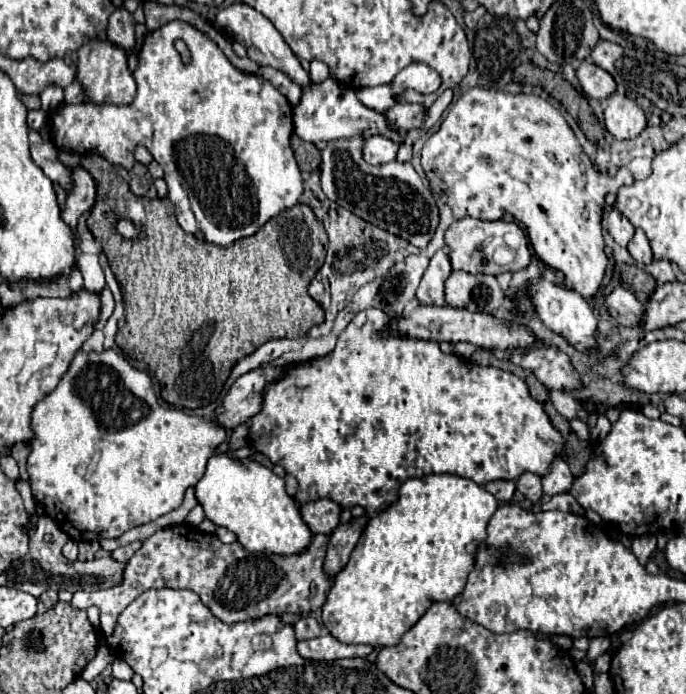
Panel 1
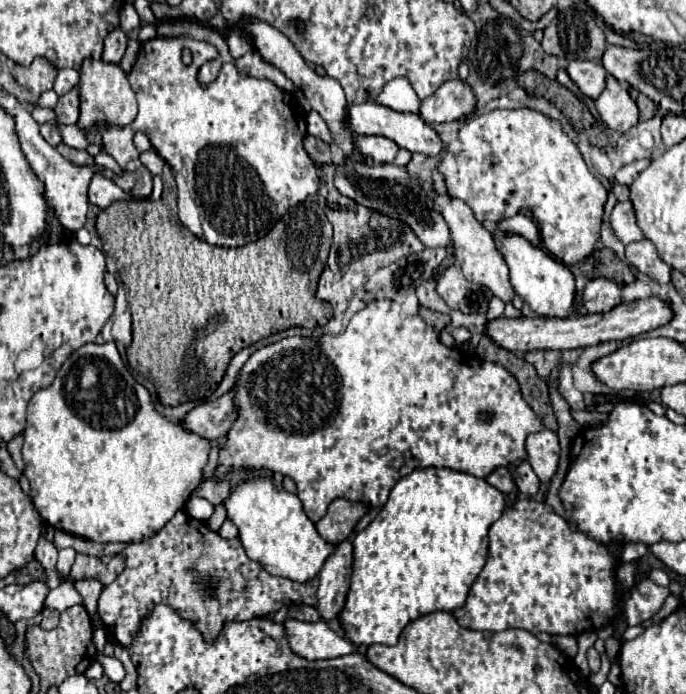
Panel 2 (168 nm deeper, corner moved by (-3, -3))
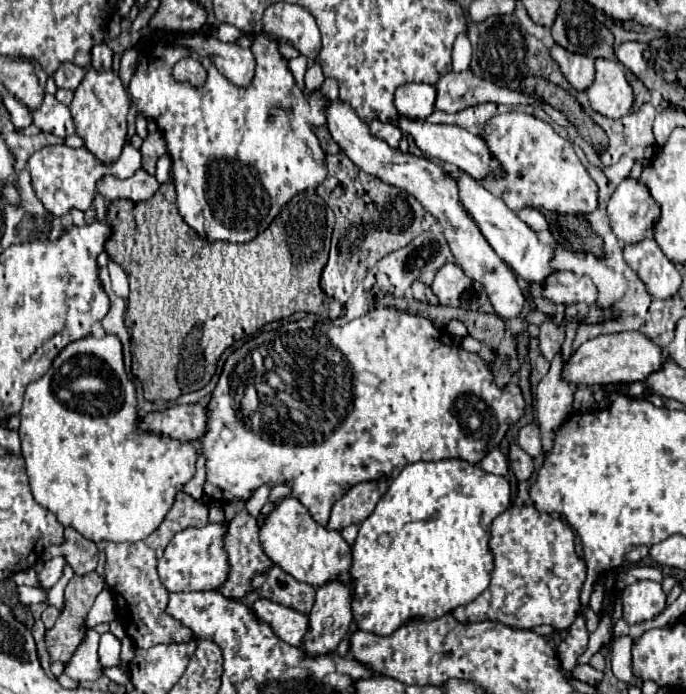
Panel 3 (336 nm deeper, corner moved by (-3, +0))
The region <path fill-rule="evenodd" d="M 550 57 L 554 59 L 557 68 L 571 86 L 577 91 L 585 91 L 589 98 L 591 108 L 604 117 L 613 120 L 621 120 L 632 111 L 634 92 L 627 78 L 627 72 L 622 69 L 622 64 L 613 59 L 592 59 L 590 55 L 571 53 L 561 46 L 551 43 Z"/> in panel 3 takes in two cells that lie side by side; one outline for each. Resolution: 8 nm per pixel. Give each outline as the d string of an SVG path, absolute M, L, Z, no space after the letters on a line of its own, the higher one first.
M551 43L550 57L554 59L565 79L577 91L586 92L593 85L596 77L596 60L592 59L590 55L571 53L561 46Z
M596 59L596 77L586 90L591 108L604 117L621 120L632 111L634 92L622 64L613 59Z

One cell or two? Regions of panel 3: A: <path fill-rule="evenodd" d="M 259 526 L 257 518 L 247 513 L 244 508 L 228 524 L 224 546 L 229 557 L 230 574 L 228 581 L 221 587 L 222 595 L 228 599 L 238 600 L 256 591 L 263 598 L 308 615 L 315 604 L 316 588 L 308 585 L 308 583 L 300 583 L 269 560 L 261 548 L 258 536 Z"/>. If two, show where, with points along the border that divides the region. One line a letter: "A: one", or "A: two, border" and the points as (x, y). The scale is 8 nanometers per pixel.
A: two, border (273, 564), (267, 572), (259, 574), (252, 581), (252, 585), (256, 590)

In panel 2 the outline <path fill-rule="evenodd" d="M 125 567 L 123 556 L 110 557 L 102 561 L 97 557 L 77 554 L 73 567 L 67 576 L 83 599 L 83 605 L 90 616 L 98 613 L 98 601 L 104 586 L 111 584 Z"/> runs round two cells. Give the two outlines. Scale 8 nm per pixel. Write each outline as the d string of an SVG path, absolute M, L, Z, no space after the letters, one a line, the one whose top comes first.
M78 553L66 580L75 583L94 579L101 582L104 587L115 581L124 567L125 563L121 555L110 557L108 561L102 561L100 558Z
M94 579L81 580L74 583L75 589L83 599L83 605L90 616L98 613L98 601L101 591L104 590L101 582Z

